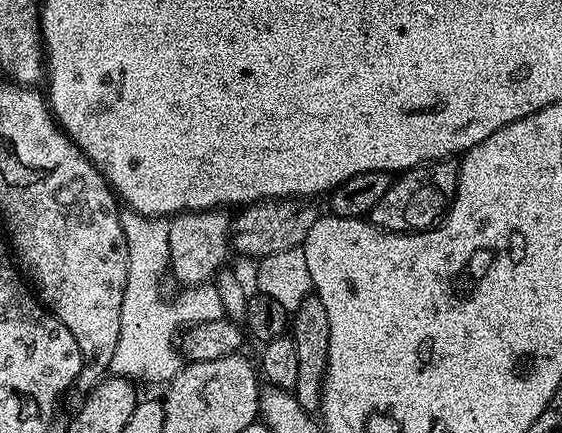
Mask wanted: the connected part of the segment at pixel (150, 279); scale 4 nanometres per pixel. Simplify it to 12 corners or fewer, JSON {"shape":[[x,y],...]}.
{"shape":[[121,212],[127,290],[109,372],[168,385],[173,332],[219,316],[212,283],[168,304],[169,225]]}

